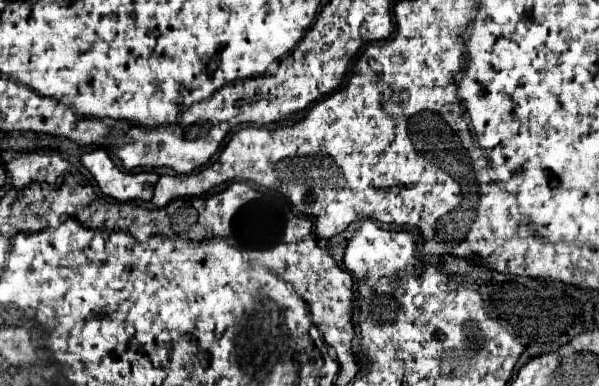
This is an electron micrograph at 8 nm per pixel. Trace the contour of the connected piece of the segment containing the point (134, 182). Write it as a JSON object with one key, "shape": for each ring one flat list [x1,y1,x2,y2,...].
{"shape":[[94,149,82,155,82,165,92,173,100,191,118,201,142,199,150,201,158,175,152,171,142,173,124,173,120,171,104,149]]}

